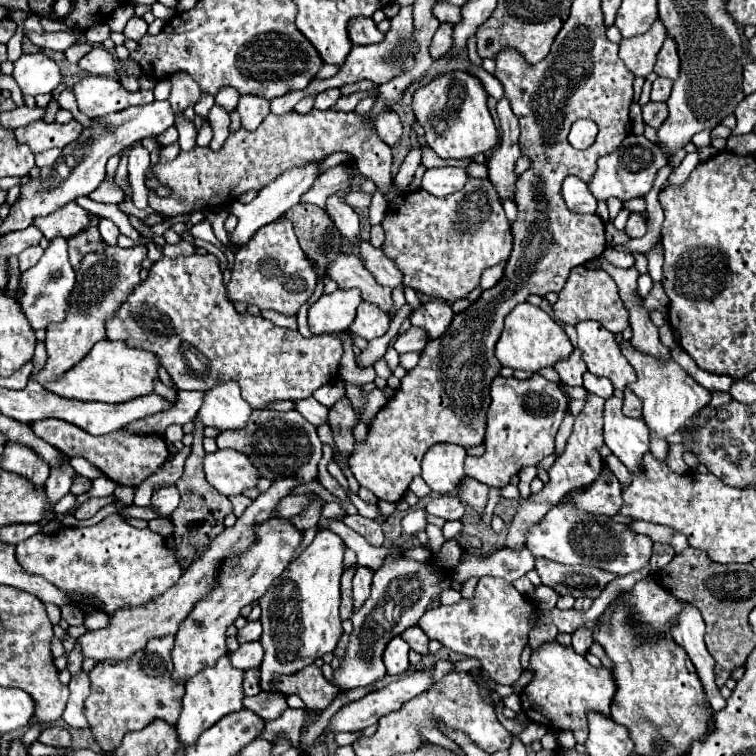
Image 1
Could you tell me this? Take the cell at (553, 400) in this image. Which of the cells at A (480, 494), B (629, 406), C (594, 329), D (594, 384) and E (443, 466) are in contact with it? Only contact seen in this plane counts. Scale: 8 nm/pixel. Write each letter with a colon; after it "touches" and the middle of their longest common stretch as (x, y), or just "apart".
A: touches (478, 481)
B: apart
C: apart
D: apart
E: touches (463, 466)

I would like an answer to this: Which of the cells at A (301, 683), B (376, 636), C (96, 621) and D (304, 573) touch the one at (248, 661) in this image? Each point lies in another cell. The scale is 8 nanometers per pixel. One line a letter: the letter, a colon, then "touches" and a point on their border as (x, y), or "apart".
A: apart
B: apart
C: apart
D: touches (263, 652)

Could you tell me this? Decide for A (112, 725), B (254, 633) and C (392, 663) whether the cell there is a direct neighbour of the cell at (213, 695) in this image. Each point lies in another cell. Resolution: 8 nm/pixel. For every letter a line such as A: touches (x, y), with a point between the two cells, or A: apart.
A: touches (181, 703)
B: apart
C: apart

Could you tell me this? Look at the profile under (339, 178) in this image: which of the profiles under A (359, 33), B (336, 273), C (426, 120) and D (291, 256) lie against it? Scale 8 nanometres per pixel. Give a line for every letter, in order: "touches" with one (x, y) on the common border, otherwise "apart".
A: apart
B: apart
C: apart
D: apart

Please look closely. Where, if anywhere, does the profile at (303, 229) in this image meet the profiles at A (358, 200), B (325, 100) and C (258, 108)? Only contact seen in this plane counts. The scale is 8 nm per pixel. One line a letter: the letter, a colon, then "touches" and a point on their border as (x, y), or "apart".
A: apart
B: apart
C: apart

